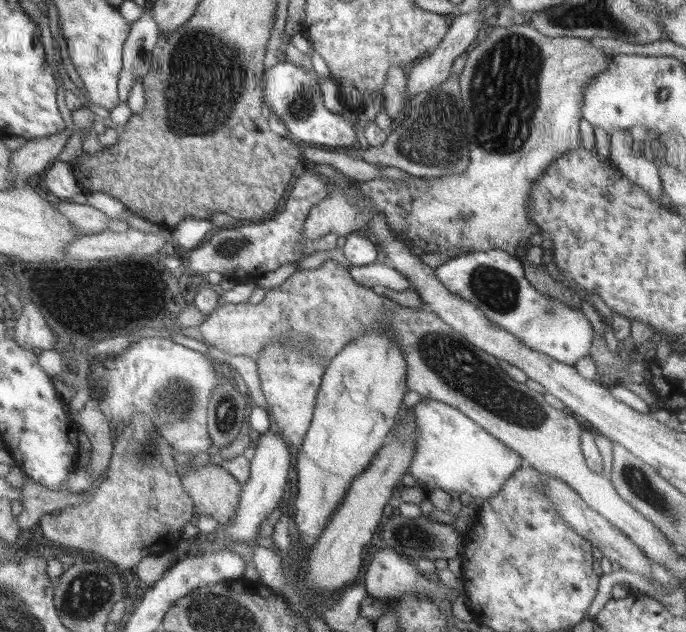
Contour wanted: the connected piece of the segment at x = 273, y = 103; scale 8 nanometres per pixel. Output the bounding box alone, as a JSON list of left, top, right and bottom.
[263,60,357,148]

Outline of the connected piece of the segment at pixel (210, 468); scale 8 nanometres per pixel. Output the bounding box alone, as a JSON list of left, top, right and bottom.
[181,464,241,526]

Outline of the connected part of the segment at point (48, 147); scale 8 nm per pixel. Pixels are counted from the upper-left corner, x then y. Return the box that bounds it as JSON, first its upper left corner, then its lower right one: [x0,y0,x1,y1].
[11,130,71,184]

